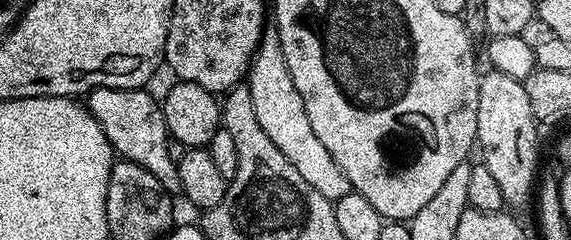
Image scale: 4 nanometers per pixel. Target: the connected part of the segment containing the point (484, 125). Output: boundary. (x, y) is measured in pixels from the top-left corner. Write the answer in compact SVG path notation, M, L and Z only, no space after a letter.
M487 70L479 77L477 94L477 141L478 151L483 151L481 163L493 174L494 181L501 188L504 205L519 208L522 204L530 205L533 200L533 185L537 180L537 169L541 164L539 156L539 132L529 97L525 95L522 80L509 78Z

